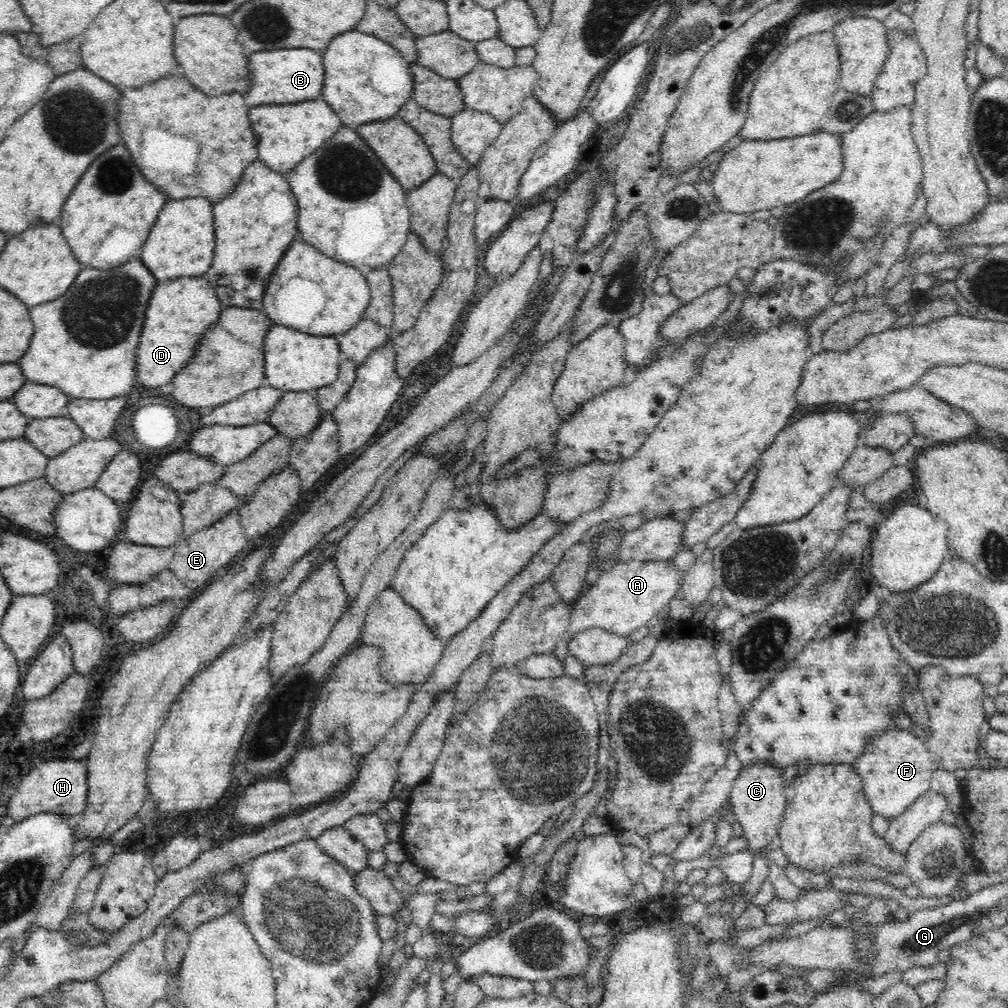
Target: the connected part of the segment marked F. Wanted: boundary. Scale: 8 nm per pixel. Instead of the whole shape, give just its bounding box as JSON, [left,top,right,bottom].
[853,723,936,821]

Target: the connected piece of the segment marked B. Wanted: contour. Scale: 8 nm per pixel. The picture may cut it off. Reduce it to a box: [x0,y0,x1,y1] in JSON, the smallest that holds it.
[244,48,326,106]

